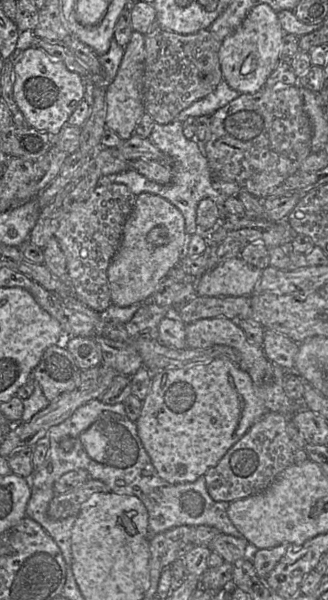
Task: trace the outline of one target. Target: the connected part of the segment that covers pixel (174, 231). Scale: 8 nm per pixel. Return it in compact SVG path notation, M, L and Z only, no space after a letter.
M153 193L136 196L134 208L123 228L120 246L108 267L111 303L127 307L148 301L170 269L187 256L188 235L180 210Z

